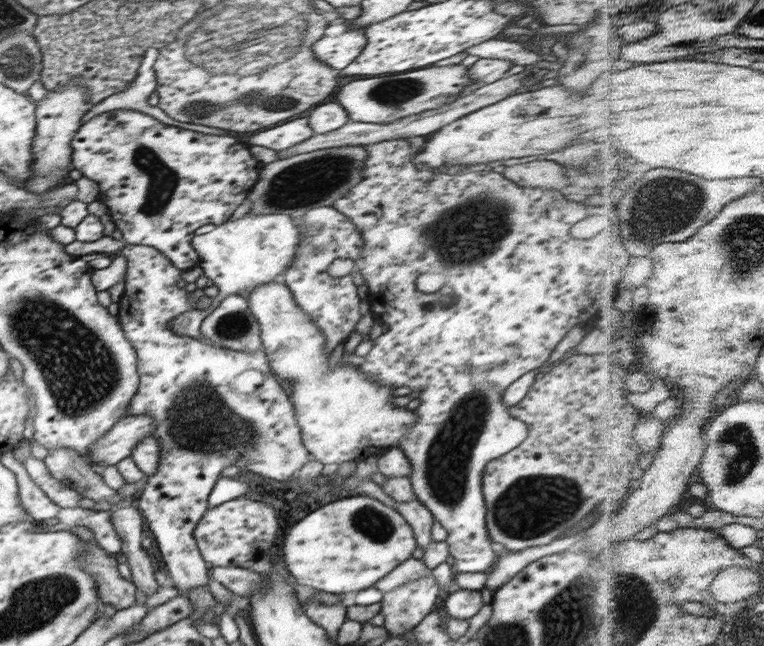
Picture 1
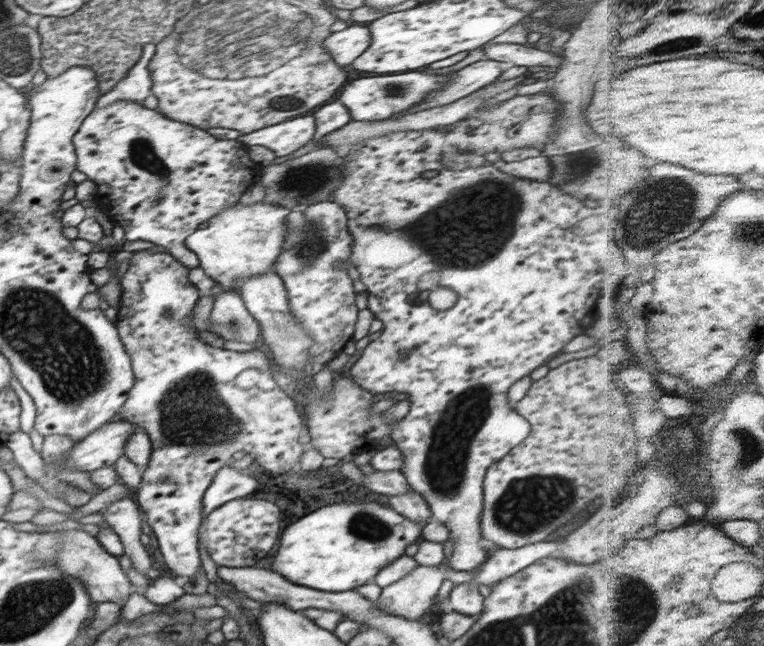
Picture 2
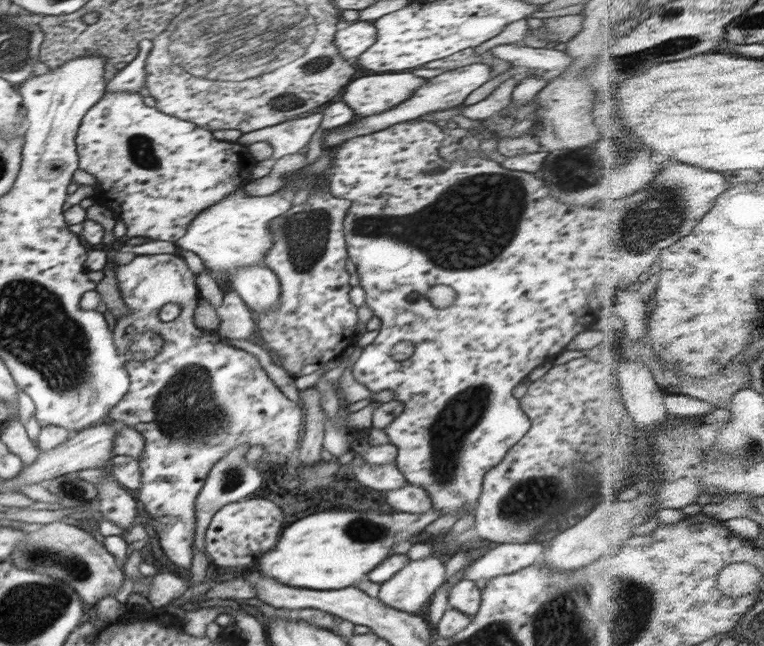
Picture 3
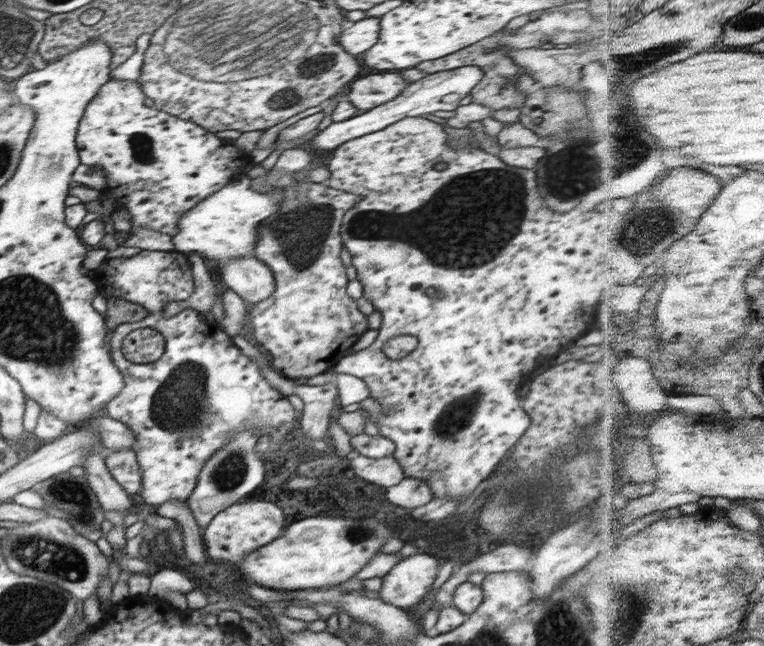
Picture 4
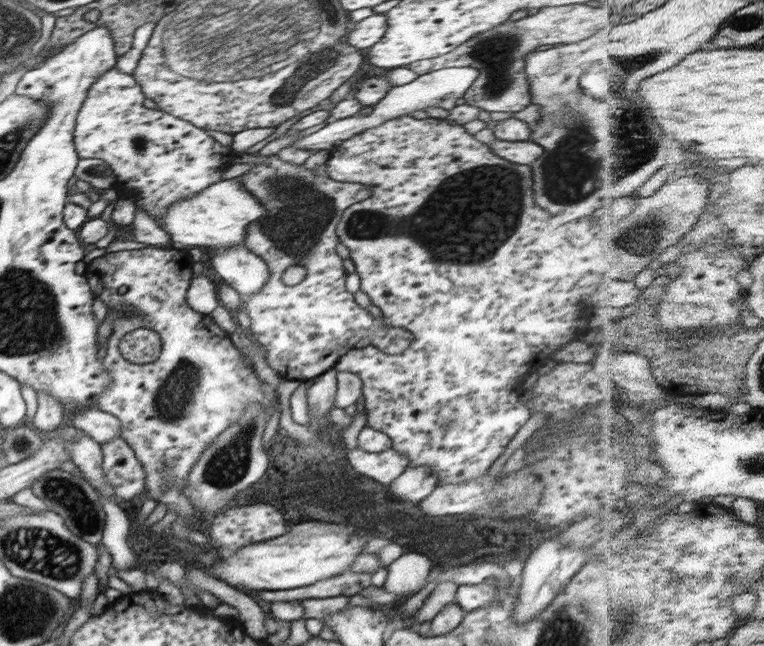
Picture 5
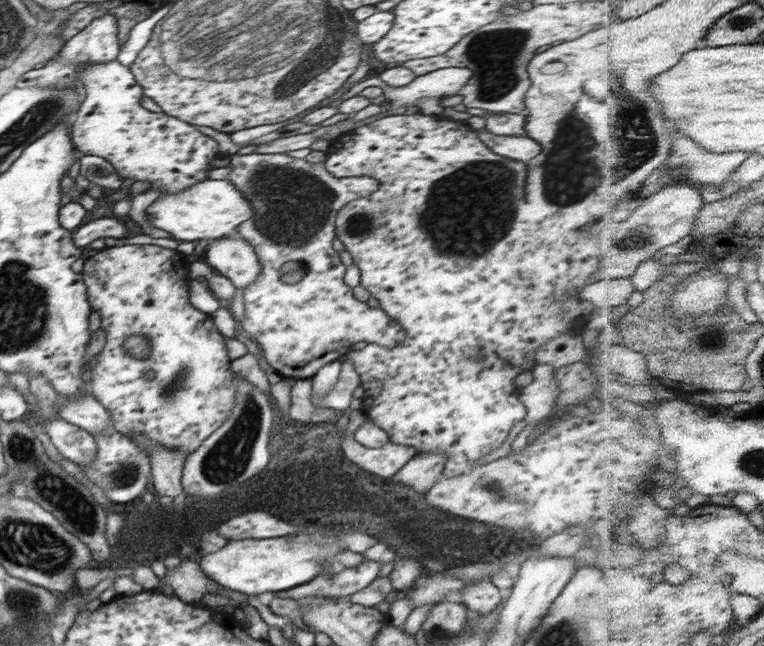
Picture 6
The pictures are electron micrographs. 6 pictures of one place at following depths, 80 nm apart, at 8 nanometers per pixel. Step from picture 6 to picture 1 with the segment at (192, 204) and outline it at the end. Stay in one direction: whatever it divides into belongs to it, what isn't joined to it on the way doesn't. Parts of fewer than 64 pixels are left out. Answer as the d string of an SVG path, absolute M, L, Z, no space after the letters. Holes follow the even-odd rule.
M250 211L240 219L228 219L226 222L216 225L216 228L211 232L205 233L204 235L194 235L191 243L199 254L199 259L201 260L200 267L203 270L203 275L210 280L210 284L218 287L218 295L212 298L210 306L206 309L200 310L193 308L176 316L176 318L172 319L168 324L170 330L176 335L194 337L206 344L220 347L216 346L210 338L202 336L202 321L220 305L221 300L233 294L245 296L259 284L281 280L282 275L286 273L287 268L293 263L297 255L298 245L302 239L298 230L299 226L294 223L294 220L292 220L288 214L256 215Z

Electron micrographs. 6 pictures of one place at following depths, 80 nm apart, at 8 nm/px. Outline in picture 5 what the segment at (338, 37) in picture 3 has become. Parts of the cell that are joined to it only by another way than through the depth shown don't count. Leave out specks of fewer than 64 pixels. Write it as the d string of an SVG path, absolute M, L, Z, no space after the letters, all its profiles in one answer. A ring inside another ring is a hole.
M376 14L368 18L364 18L357 24L354 23L354 28L348 30L347 42L349 42L354 50L364 50L376 44L384 37L388 30L388 17L386 14Z

